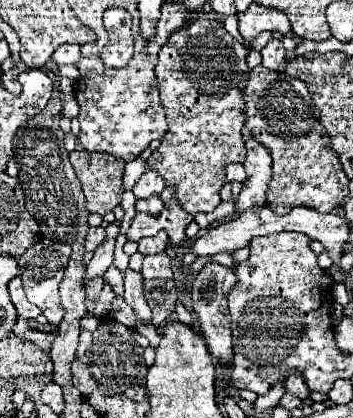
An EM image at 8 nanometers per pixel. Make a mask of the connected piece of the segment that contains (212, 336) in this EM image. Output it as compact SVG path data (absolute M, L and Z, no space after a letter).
M206 264L202 272L194 280L192 288L192 304L194 312L198 314L200 328L204 332L204 338L208 342L208 350L216 360L230 362L232 360L232 334L230 334L230 312L228 312L228 292L236 284L236 274L232 268L220 266L220 264Z

